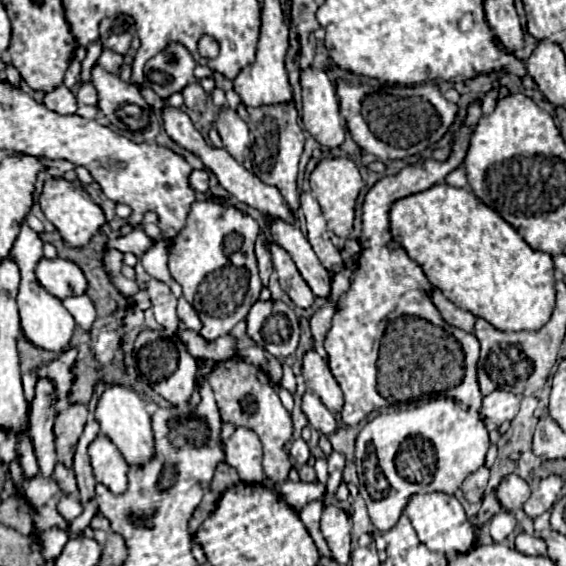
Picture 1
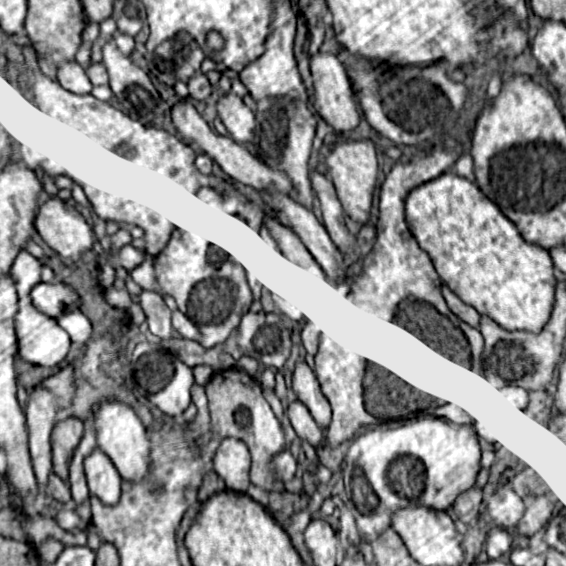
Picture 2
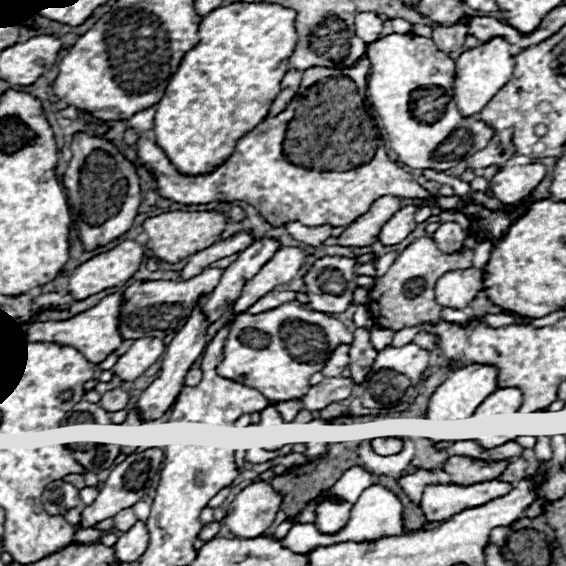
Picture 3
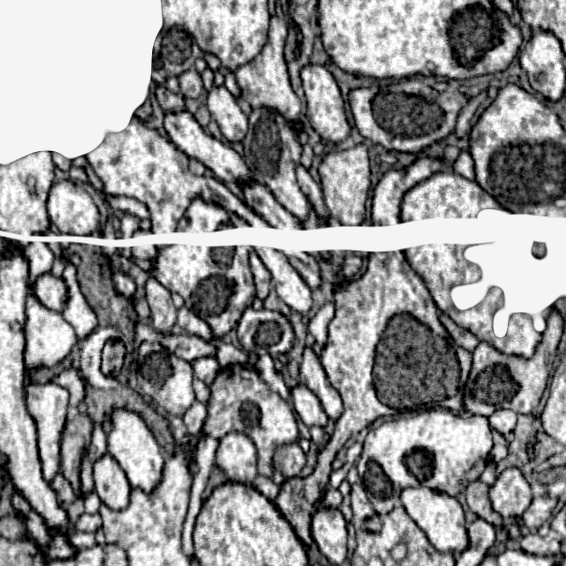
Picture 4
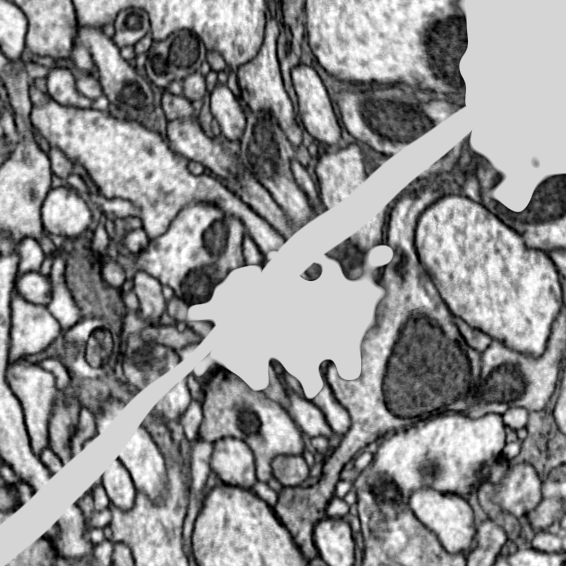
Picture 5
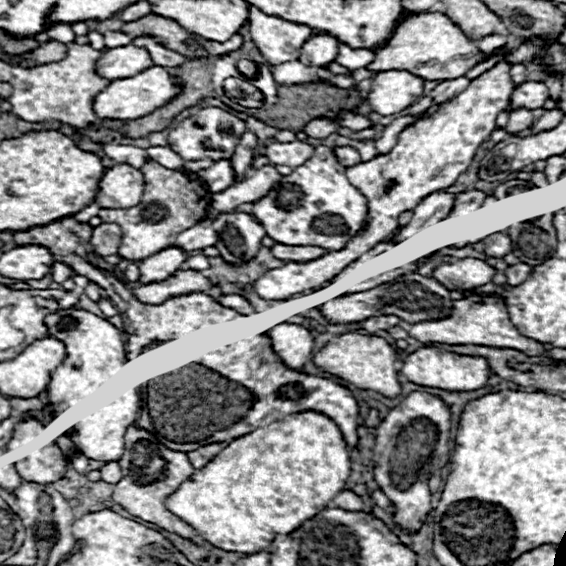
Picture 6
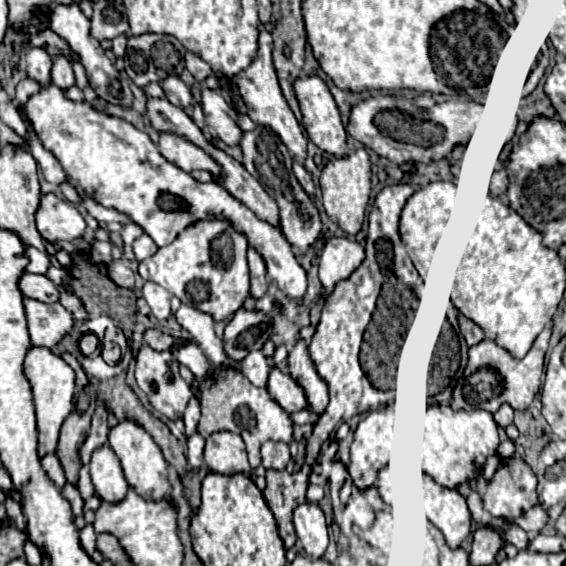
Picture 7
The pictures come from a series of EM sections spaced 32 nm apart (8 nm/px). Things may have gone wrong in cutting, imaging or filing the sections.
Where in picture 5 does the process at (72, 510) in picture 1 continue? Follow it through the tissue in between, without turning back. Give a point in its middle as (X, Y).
(101, 519)

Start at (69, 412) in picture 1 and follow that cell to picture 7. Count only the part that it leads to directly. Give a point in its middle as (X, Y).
(74, 431)

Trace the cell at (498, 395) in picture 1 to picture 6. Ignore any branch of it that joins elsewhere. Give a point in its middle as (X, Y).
(111, 474)

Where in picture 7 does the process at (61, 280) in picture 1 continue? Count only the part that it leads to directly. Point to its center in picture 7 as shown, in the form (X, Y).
(37, 287)

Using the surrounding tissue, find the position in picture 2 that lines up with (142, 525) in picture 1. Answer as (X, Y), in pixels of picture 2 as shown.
(133, 534)

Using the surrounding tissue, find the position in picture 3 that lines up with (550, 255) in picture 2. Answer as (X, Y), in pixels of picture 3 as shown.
(208, 13)

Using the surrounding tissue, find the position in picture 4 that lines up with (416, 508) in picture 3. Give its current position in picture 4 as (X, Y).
(45, 379)

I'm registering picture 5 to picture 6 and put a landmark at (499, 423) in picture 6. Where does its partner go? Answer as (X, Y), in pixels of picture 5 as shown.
(340, 47)

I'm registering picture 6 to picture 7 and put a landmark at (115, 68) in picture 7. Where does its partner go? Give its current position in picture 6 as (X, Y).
(517, 169)

